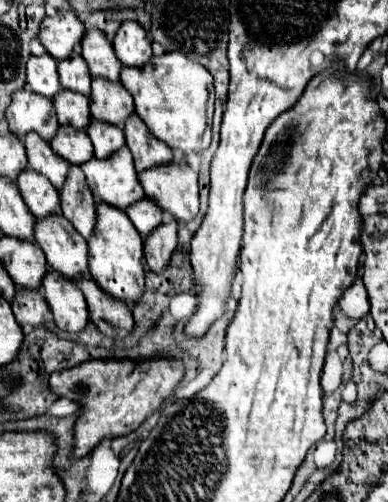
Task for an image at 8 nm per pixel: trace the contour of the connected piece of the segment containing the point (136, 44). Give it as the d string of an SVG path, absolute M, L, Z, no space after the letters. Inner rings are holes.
M135 20L121 24L113 38L113 48L123 66L143 66L153 56L147 30Z

